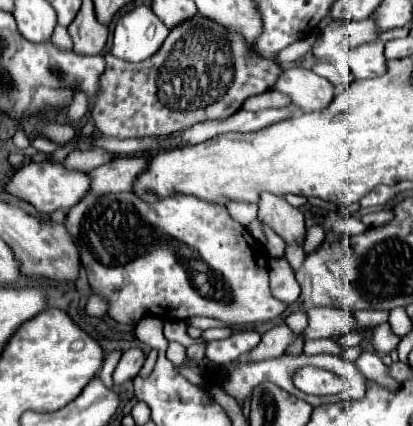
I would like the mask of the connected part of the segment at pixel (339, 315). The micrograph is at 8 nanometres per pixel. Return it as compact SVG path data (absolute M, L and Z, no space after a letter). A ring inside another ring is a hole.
M308 308L308 326L302 332L304 340L338 338L350 334L358 322L350 310L336 308Z

